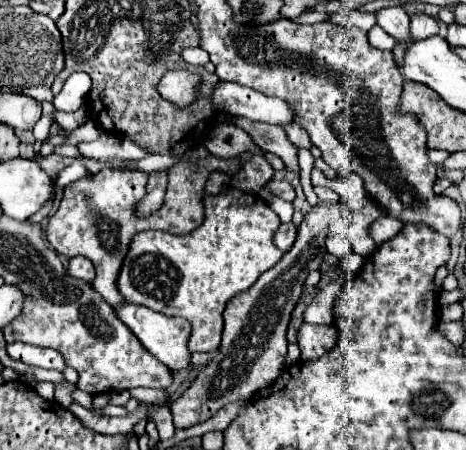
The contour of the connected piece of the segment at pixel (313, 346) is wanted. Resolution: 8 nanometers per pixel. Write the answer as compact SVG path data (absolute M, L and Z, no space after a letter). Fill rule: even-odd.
M302 325L298 331L300 359L312 361L338 345L338 329L334 325Z

